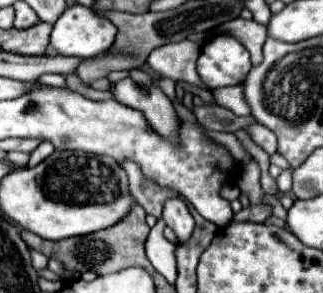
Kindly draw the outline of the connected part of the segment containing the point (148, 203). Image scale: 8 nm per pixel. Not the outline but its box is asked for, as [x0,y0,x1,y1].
[122,163,177,219]

